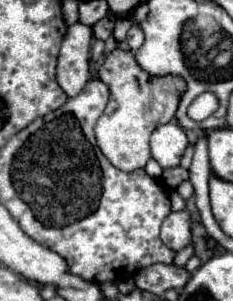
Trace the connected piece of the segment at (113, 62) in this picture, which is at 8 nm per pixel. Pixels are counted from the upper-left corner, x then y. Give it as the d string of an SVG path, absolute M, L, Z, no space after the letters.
M120 47L106 55L98 75L102 83L110 87L108 107L104 109L102 117L94 127L98 147L106 155L106 159L120 171L142 169L150 159L148 139L152 131L174 119L176 107L186 93L186 83L178 75L150 75L142 71L142 67L138 67L136 63L134 53Z

